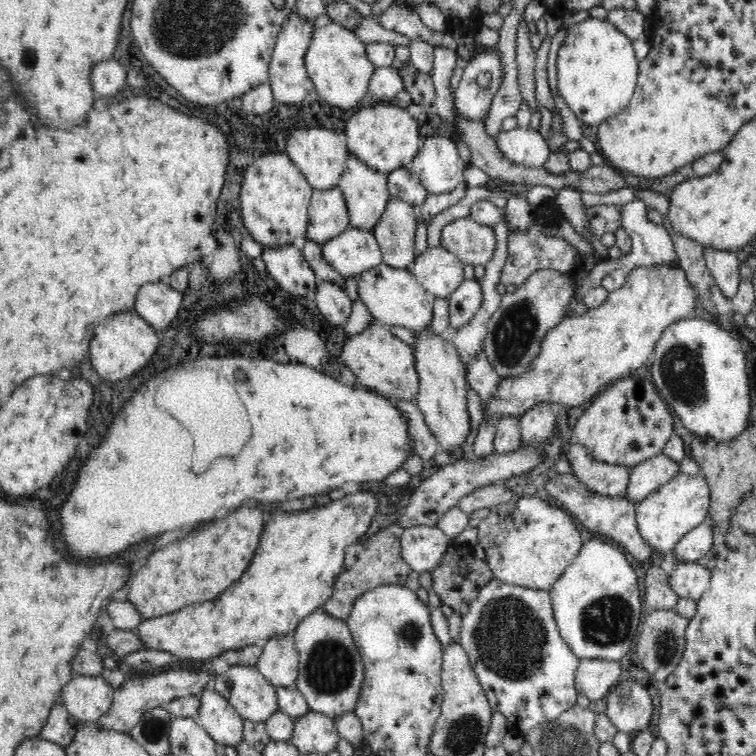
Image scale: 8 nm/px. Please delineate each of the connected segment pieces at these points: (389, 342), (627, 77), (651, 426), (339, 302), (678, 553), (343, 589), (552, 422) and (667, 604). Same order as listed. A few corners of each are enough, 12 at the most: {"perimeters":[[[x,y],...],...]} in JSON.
{"perimeters":[[[374,323],[345,338],[360,386],[416,401],[413,347]],[[607,18],[568,30],[557,87],[581,124],[628,107],[639,61]],[[636,375],[601,390],[576,442],[632,468],[663,452],[671,411]],[[331,282],[316,288],[314,301],[332,327],[352,315],[344,288]],[[707,518],[674,545],[673,558],[694,562],[712,546]],[[393,526],[358,547],[354,564],[335,578],[322,610],[345,620],[375,586],[405,585]],[[547,402],[519,419],[521,442],[540,446],[556,426],[557,409]],[[651,566],[644,576],[646,609],[674,609],[669,575]]]}

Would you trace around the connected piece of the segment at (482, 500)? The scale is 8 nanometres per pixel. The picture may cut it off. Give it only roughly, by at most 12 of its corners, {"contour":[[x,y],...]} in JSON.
{"contour":[[503,482],[480,487],[457,506],[470,516],[480,508],[510,502]]}

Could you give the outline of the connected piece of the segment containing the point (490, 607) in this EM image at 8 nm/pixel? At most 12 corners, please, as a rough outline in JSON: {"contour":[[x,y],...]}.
{"contour":[[493,578],[459,643],[508,734],[577,704],[549,591]]}

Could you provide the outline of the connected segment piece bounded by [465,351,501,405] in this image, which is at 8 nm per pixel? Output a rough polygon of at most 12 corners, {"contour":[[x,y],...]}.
{"contour":[[480,351],[465,371],[469,388],[487,405],[501,376]]}

